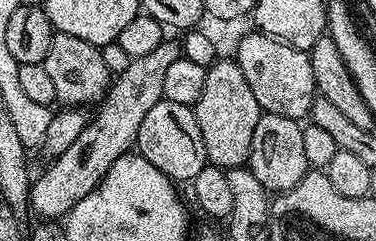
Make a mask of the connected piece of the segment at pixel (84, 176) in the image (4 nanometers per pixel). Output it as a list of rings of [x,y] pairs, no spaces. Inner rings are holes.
[[[166,41],[147,53],[147,57],[130,59],[127,69],[112,80],[109,90],[100,100],[97,116],[94,114],[73,144],[67,145],[67,149],[50,162],[53,164],[38,179],[36,176],[32,180],[29,205],[34,216],[37,214],[42,220],[57,221],[68,215],[74,205],[100,185],[103,177],[107,177],[107,169],[111,169],[119,157],[134,150],[143,117],[163,98],[163,73],[167,73],[171,61],[179,58],[182,58],[180,42]]]

